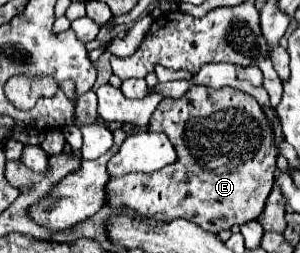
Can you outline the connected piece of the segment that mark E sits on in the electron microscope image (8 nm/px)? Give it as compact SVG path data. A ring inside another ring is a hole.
M201 84L191 86L181 98L163 98L159 102L149 120L149 130L167 134L167 138L177 150L175 164L151 174L125 174L125 178L121 176L109 180L105 188L109 208L129 208L141 218L149 218L155 222L171 222L175 218L185 218L209 232L229 230L235 224L241 226L259 218L267 202L267 194L271 194L273 190L273 178L277 172L277 148L271 124L267 122L265 112L253 96L241 90L233 90L229 86L219 90Z

